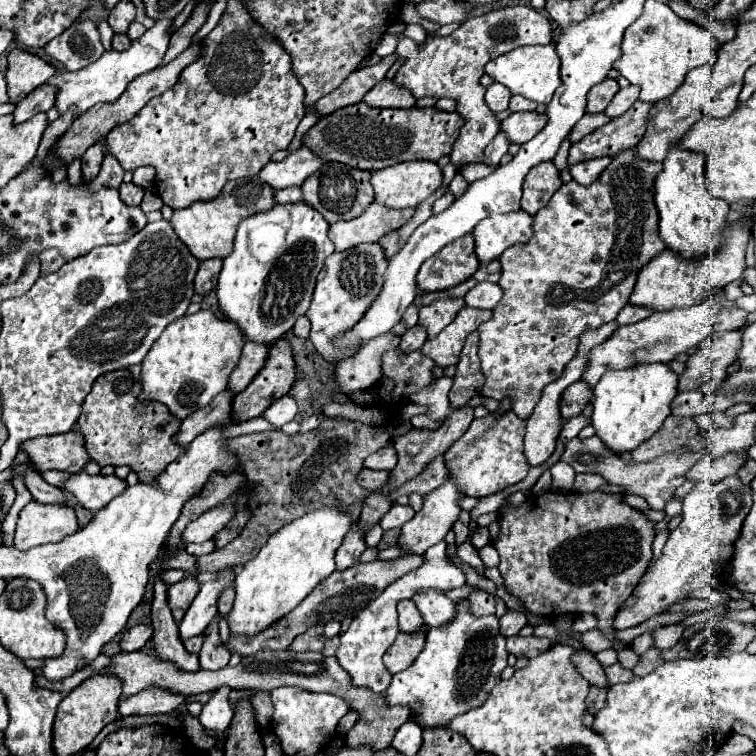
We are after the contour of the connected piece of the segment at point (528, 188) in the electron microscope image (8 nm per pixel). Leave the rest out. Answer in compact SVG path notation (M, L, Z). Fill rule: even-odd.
M553 162L537 164L525 176L521 208L533 216L539 208L543 208L549 202L549 198L559 190L561 184L563 182L559 178L559 170Z

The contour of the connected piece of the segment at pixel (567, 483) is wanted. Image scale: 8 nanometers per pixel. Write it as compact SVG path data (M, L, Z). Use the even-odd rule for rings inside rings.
M563 460L553 464L551 466L551 476L553 476L553 490L559 490L559 492L565 492L565 490L571 490L573 486L573 480L575 480L575 470L571 464L565 464Z

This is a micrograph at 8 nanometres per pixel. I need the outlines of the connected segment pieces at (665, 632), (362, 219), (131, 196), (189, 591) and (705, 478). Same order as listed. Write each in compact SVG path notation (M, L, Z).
M669 624L669 626L659 626L653 630L653 640L655 640L655 646L659 650L665 650L665 648L671 648L675 646L675 642L681 638L685 626L681 624Z
M369 204L369 208L349 220L349 222L337 222L329 226L329 238L335 244L335 250L347 250L363 242L377 242L385 232L399 230L411 216L415 208L405 208L405 210L391 210L385 208L383 204Z
M123 182L119 192L121 192L121 200L131 206L139 206L143 200L143 194L145 194L145 190L133 182Z
M185 576L181 582L169 586L167 600L169 600L169 608L173 610L173 618L177 624L183 620L183 616L185 616L189 604L193 602L193 598L197 596L197 592L199 592L199 582L191 576Z
M727 454L723 458L705 456L699 464L695 464L695 468L687 474L687 478L715 484L727 476L733 476L745 460L747 460L747 456L737 456L737 454Z

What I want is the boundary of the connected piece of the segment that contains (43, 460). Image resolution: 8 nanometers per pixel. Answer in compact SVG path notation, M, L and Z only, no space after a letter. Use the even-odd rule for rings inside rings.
M77 426L67 434L39 436L27 440L19 448L29 454L29 460L37 468L37 472L61 470L77 474L83 470L85 462L89 460L83 434L79 432Z

